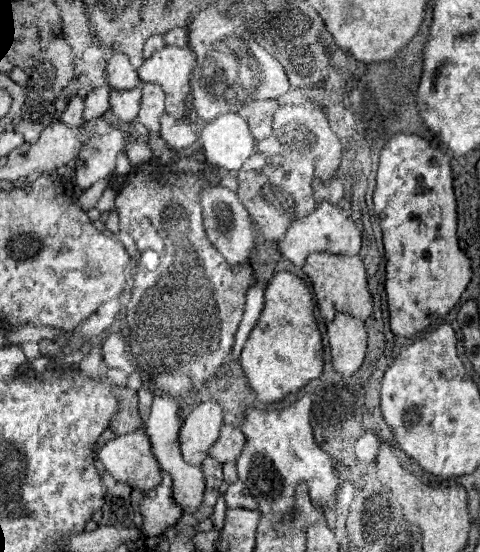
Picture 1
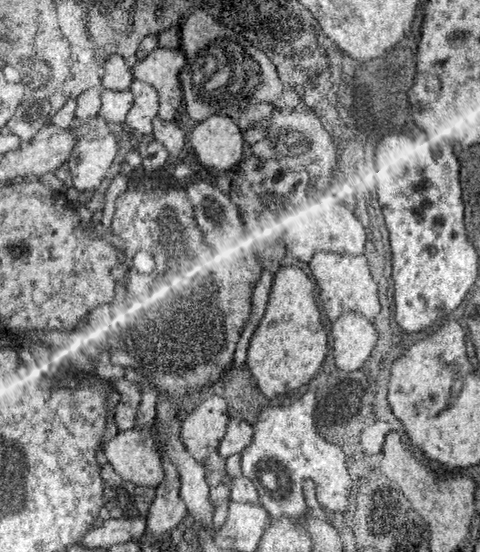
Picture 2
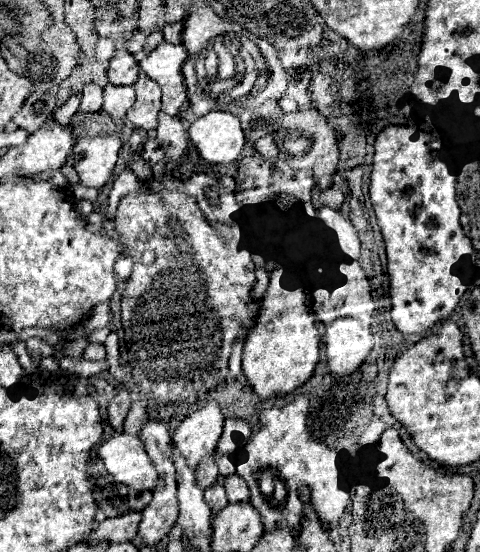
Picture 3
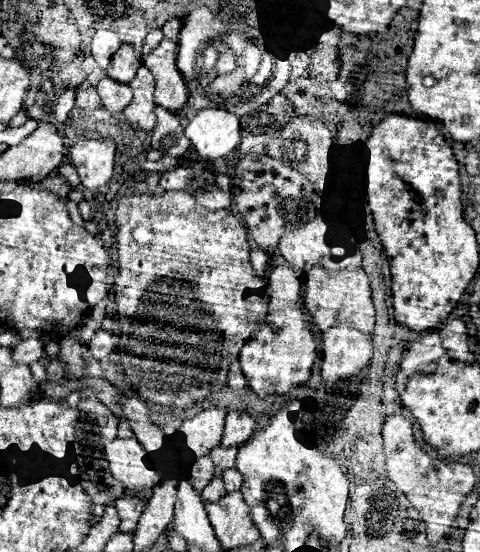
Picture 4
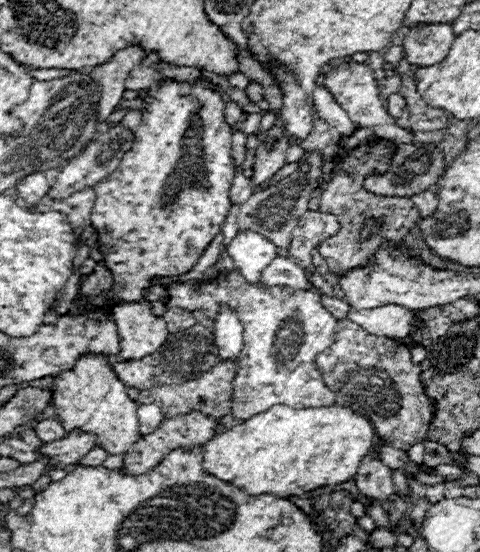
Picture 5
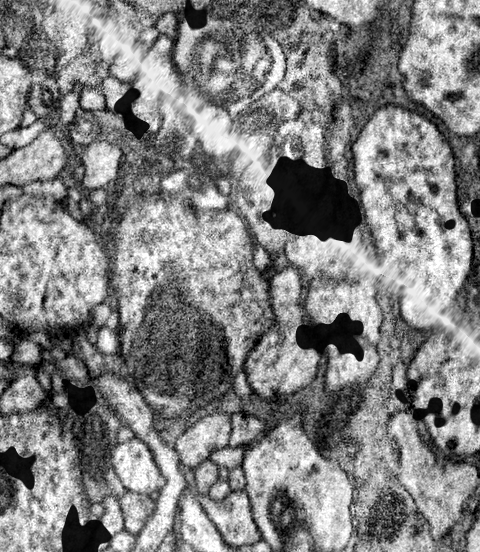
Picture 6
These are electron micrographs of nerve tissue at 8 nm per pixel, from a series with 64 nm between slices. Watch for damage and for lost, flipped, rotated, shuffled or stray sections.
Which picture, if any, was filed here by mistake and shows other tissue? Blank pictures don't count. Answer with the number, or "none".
5

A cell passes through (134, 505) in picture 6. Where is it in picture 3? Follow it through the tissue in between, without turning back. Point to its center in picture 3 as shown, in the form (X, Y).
(124, 529)

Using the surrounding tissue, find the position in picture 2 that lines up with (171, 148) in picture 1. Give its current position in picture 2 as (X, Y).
(166, 151)

